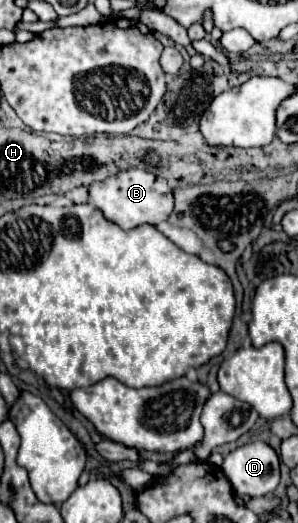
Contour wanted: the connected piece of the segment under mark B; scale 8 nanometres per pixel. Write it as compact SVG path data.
M126 169L104 181L96 181L88 187L88 195L90 203L96 205L108 221L120 225L122 229L134 229L144 223L158 225L170 217L174 207L172 189L166 179L144 169Z

